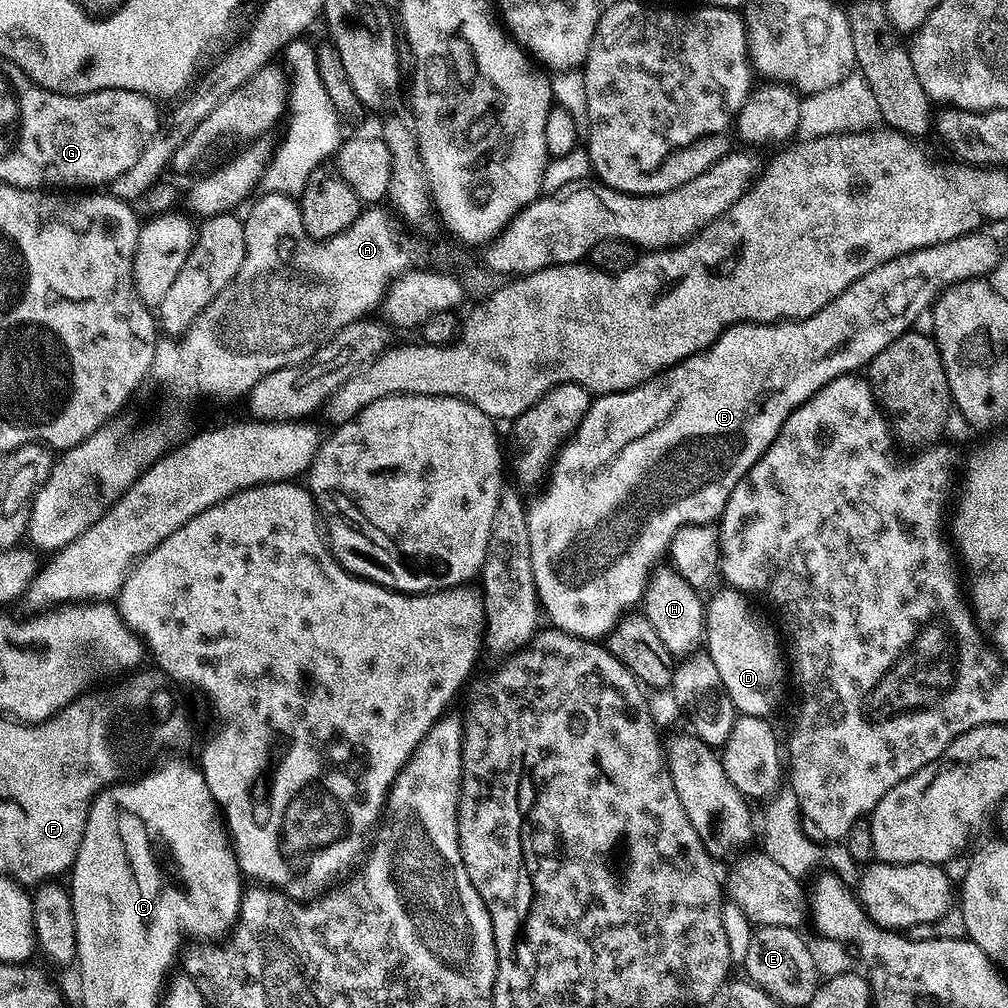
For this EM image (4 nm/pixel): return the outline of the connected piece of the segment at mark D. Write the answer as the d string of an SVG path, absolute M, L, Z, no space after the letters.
M727 586L721 589L721 592L713 591L712 601L709 599L706 604L707 656L718 666L722 686L730 694L739 715L771 717L784 692L784 684L786 688L786 660L777 633L772 633L752 613L745 593Z

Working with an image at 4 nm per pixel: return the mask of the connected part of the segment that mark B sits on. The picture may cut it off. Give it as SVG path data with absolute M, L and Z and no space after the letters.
M977 230L968 233L967 236L959 236L957 240L951 240L945 244L935 244L929 248L919 248L913 252L902 254L858 278L834 302L822 306L818 314L814 314L805 320L786 320L775 324L731 324L720 337L701 352L695 352L692 356L670 365L663 372L657 372L646 382L642 382L636 388L625 392L609 392L600 394L588 407L588 412L582 418L582 422L571 436L565 439L556 452L547 473L548 485L544 488L541 496L536 496L527 505L528 529L530 530L530 562L534 570L534 582L536 583L536 598L547 623L553 628L561 628L563 632L569 632L572 636L580 636L584 640L599 641L607 637L624 620L626 614L633 611L632 608L641 603L644 591L648 588L648 581L652 579L653 572L661 563L660 559L668 556L668 547L679 528L685 528L691 524L712 524L719 521L724 513L726 502L738 486L738 482L758 462L758 458L774 442L778 430L786 422L786 418L798 406L802 406L822 386L826 386L834 378L856 374L865 366L871 364L875 356L890 342L894 342L899 336L913 327L912 324L920 315L927 313L936 303L937 296L947 288L953 288L967 280L978 280L987 277L987 272L992 272L1000 264L1000 248L988 236L983 236L983 231Z

